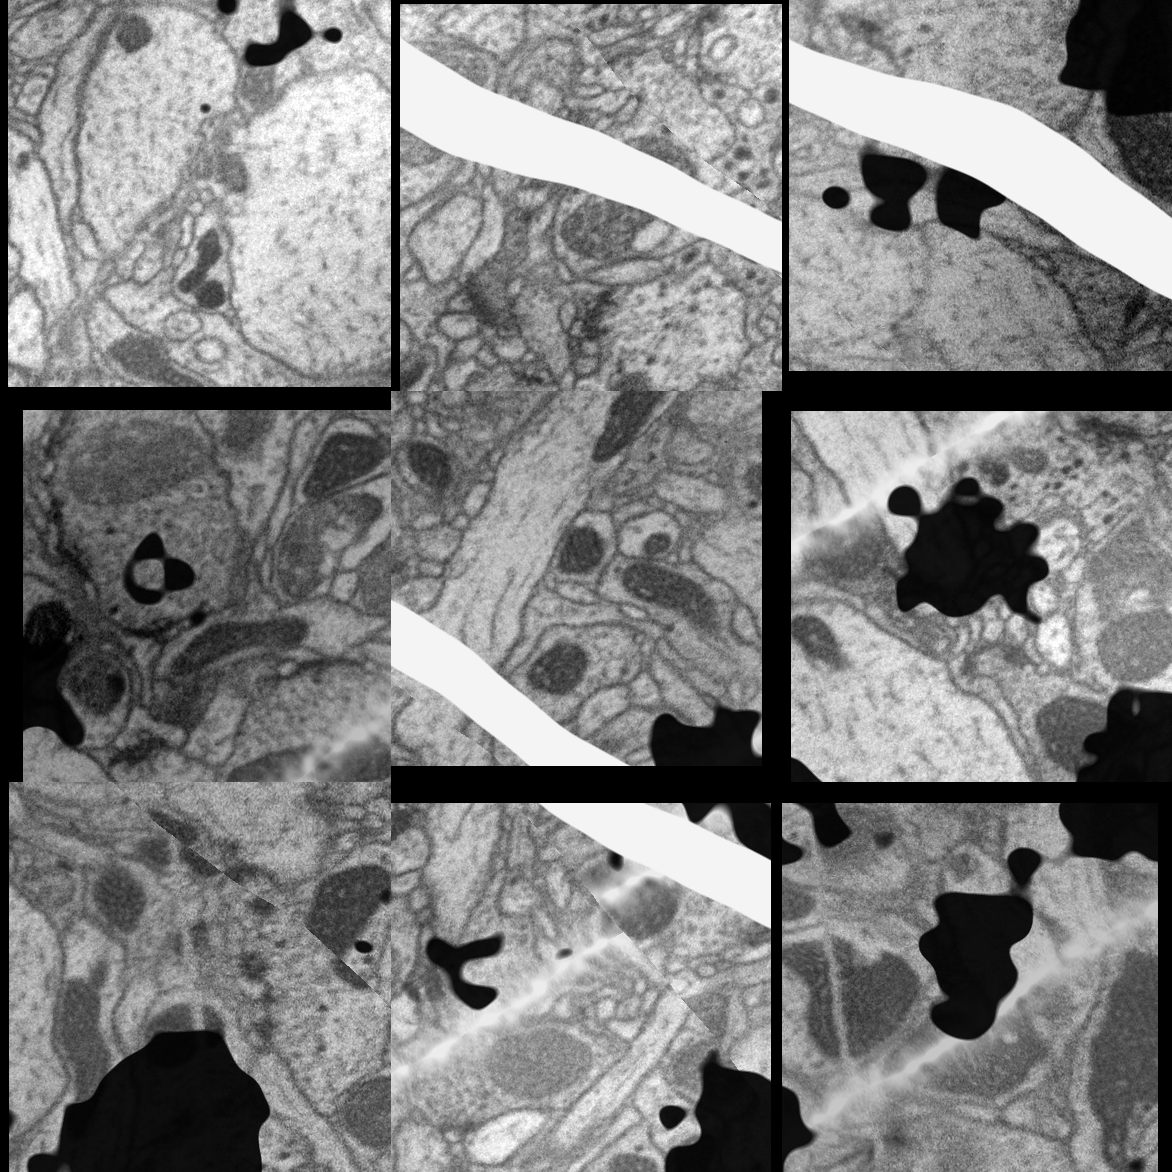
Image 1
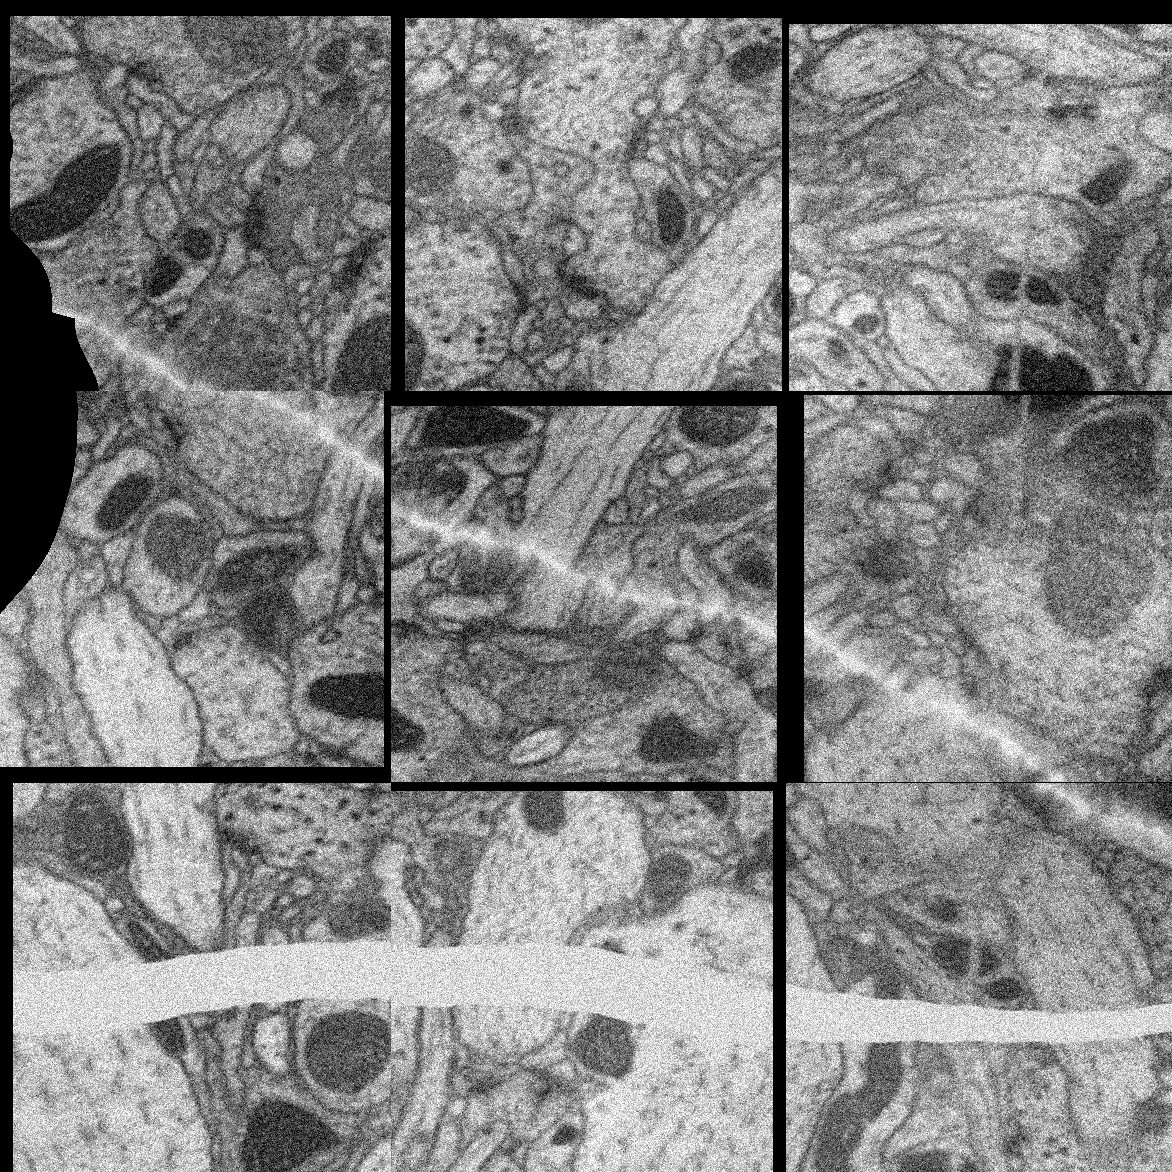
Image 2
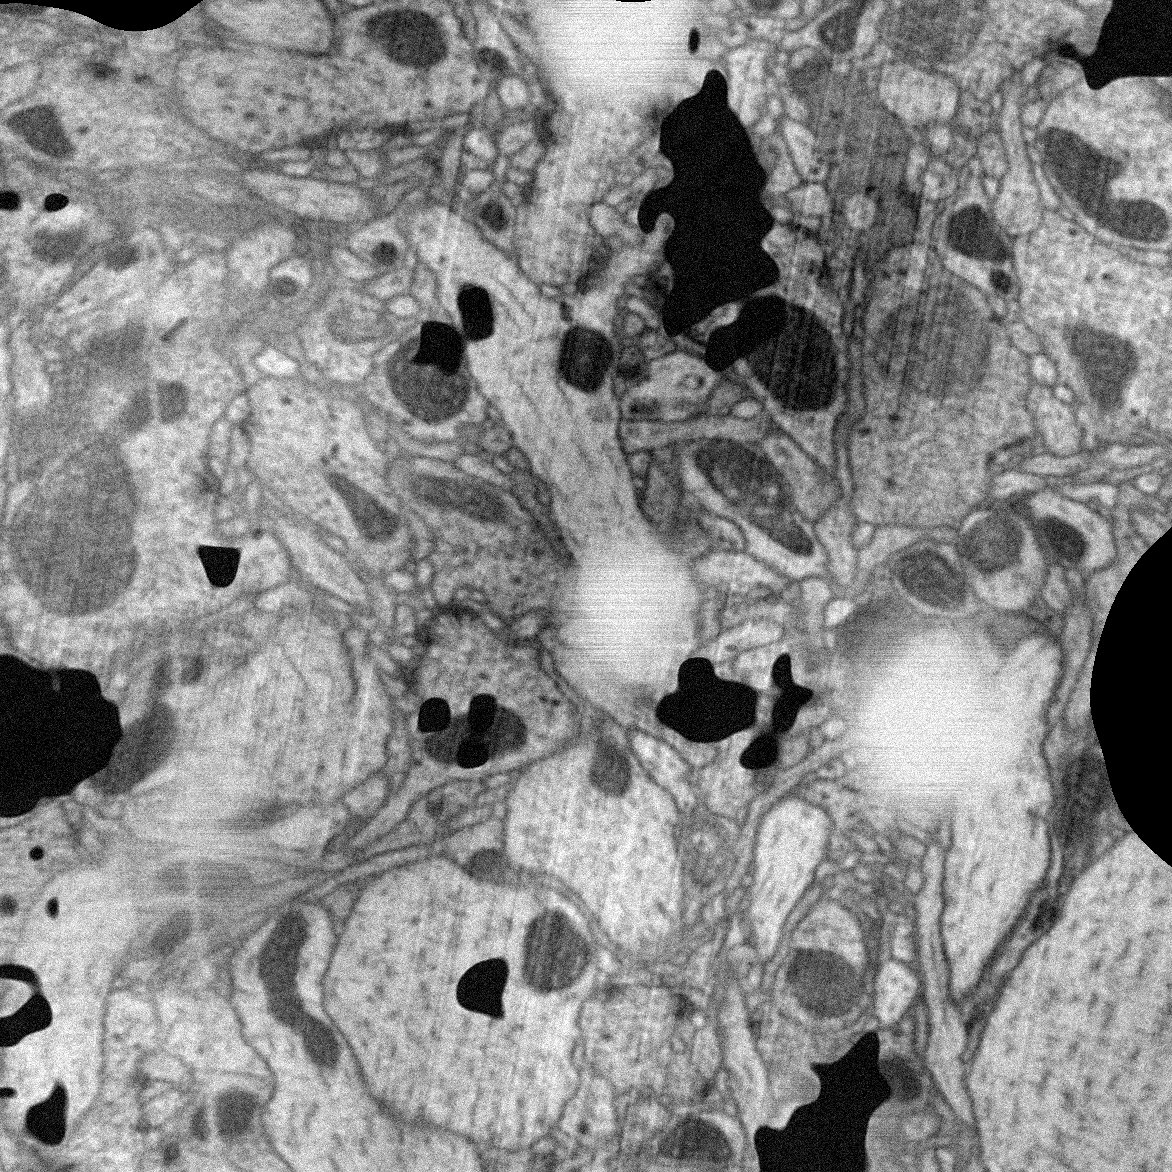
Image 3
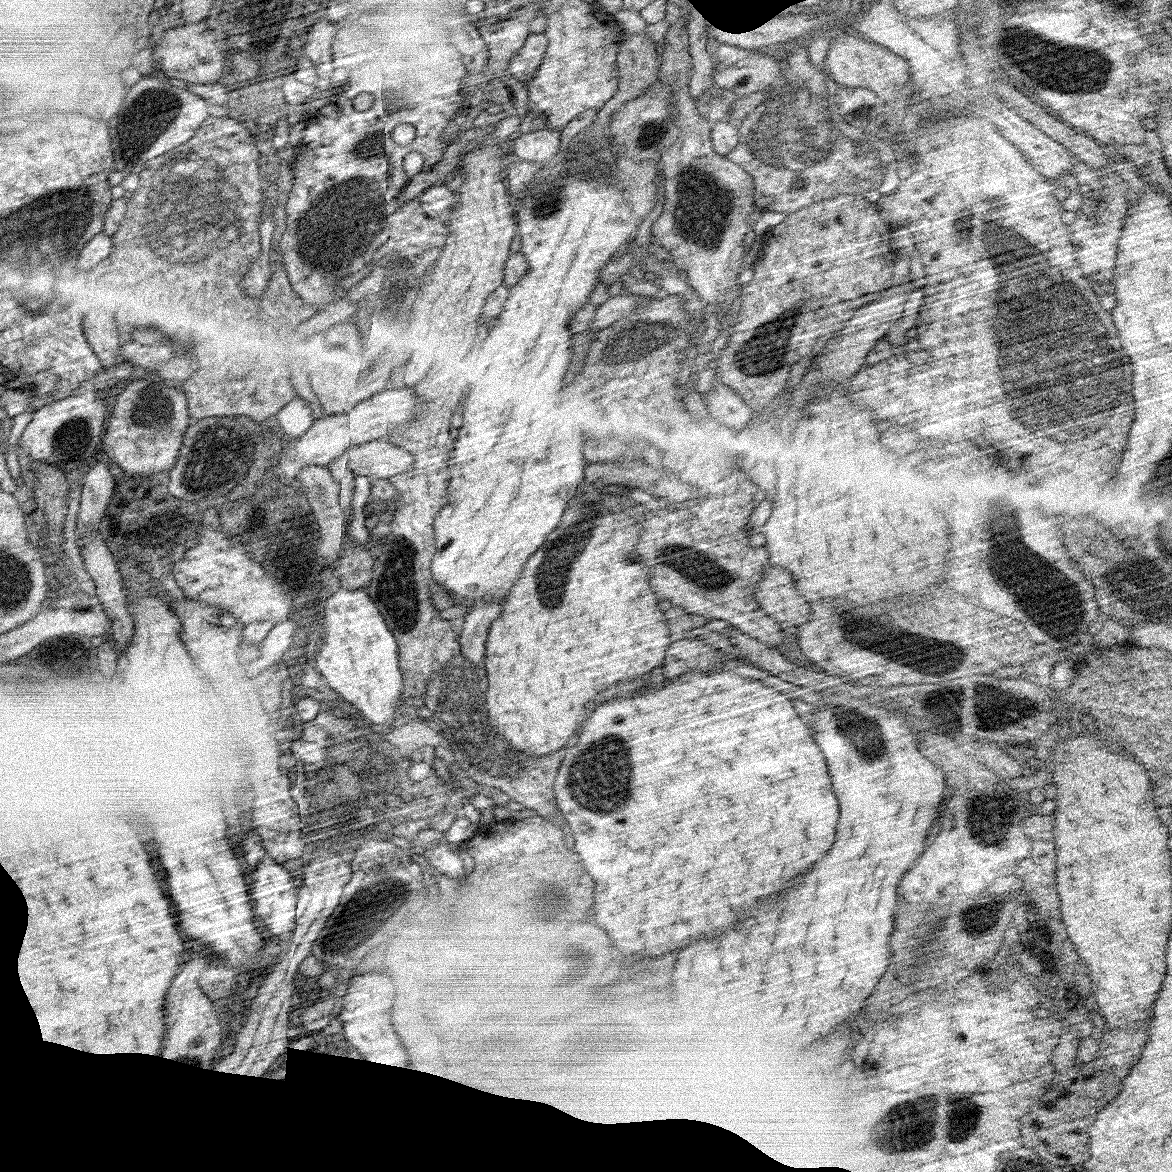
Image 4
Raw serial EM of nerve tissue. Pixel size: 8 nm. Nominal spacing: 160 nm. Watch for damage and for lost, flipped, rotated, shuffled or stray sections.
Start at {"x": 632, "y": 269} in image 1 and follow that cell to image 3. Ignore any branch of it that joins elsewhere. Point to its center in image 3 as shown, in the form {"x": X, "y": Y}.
{"x": 812, "y": 199}

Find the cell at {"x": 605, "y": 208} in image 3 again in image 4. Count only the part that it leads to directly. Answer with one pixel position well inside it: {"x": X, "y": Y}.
{"x": 523, "y": 67}

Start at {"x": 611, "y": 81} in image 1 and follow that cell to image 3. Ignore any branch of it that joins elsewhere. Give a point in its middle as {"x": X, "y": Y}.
{"x": 546, "y": 364}

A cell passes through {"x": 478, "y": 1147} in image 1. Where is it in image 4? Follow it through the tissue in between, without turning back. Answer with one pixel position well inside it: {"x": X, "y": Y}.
{"x": 472, "y": 643}

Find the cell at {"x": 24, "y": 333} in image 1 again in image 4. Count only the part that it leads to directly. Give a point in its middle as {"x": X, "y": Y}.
{"x": 368, "y": 1012}

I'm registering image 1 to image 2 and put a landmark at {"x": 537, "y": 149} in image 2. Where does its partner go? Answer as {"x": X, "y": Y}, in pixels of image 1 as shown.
{"x": 726, "y": 92}

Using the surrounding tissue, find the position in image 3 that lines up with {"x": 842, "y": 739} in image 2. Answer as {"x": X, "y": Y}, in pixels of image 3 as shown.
{"x": 351, "y": 736}

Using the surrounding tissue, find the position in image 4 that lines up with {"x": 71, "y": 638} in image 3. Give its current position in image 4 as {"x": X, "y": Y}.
{"x": 1062, "y": 468}

